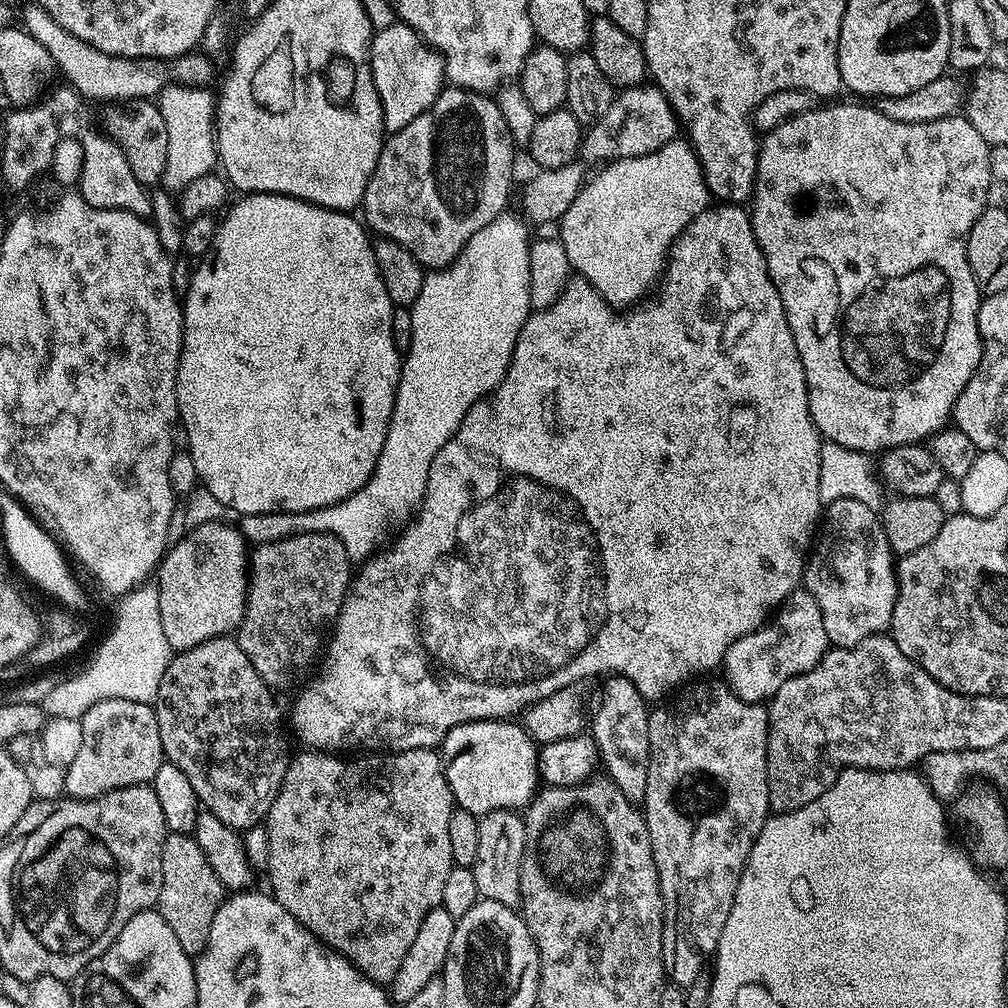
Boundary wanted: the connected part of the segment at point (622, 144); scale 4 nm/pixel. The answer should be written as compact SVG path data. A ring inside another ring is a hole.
M655 86L626 88L613 99L610 110L606 110L606 114L602 114L602 118L598 118L596 123L583 133L580 156L586 163L592 164L595 160L600 160L599 162L611 162L613 160L620 160L623 156L648 154L661 148L664 144L669 144L677 135L676 128L678 132L676 115L673 114L668 100L661 94L659 88Z

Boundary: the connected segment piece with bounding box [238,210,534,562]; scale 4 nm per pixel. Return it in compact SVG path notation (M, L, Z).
M505 210L498 218L494 218L494 222L482 226L482 230L468 239L458 258L454 258L454 262L447 268L437 268L425 275L422 290L410 306L414 330L410 346L402 356L392 421L388 427L386 442L382 446L382 454L378 458L378 466L374 466L374 474L366 482L366 486L362 486L362 490L350 494L350 498L342 502L313 512L241 515L238 521L240 535L249 545L281 540L286 536L296 536L299 532L329 532L334 534L334 538L338 538L338 542L342 542L342 546L346 546L349 560L360 562L373 555L376 542L394 518L411 517L417 511L420 501L424 499L434 454L438 454L438 450L442 450L442 446L446 446L446 442L456 436L468 411L479 400L495 392L502 382L512 361L518 334L534 308L530 274L532 244L528 240L528 228L510 213L511 211Z

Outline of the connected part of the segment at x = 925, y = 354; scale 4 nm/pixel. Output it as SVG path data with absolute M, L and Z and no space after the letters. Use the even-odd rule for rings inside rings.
M856 103L860 104L832 104L829 108L813 106L806 112L800 112L797 116L791 116L788 120L782 121L776 128L771 129L771 131L765 135L768 136L765 140L763 137L756 158L756 186L754 195L750 200L750 204L753 204L753 208L750 208L750 215L752 217L754 238L764 252L768 273L774 282L774 286L778 290L778 294L782 298L782 306L786 310L786 322L790 326L790 334L794 334L794 346L798 346L798 358L802 358L802 366L806 374L808 409L810 410L810 416L814 422L814 426L827 443L846 446L855 452L880 454L887 449L897 448L903 444L918 444L927 441L929 436L933 436L935 432L945 427L945 425L949 423L952 408L956 405L958 394L962 394L966 382L970 382L970 378L976 373L980 365L982 342L980 341L980 331L978 330L978 310L980 309L982 293L980 287L976 285L974 274L970 270L966 246L968 245L967 239L970 234L970 226L974 226L974 222L978 222L978 214L982 214L982 210L989 207L990 204L988 191L994 188L994 181L990 174L990 154L992 153L992 148L984 141L982 134L978 134L978 130L974 130L974 126L968 121L967 115L964 114L947 116L934 122L915 124L914 122L898 122L894 118L882 114L879 107L872 106L872 108L867 108L867 106L864 105L867 103Z

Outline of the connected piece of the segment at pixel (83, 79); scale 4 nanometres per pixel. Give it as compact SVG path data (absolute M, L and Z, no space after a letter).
M28 2L24 8L22 27L34 38L34 42L46 46L46 54L50 54L55 71L65 76L73 92L85 101L112 100L108 102L135 102L159 97L161 88L169 83L169 65L163 60L150 58L134 58L133 56L115 56L106 54L90 42L82 42L82 38L74 38L70 30L62 30L46 10L42 10L34 2Z

